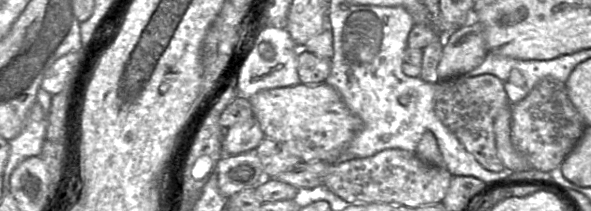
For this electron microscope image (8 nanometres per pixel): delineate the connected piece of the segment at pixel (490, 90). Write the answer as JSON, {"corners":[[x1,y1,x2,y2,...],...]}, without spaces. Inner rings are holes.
{"corners":[[490,74,439,80,434,95,434,110,441,122,485,169,492,172,504,169,497,154,494,120,500,109,507,104,508,97,502,81]]}

